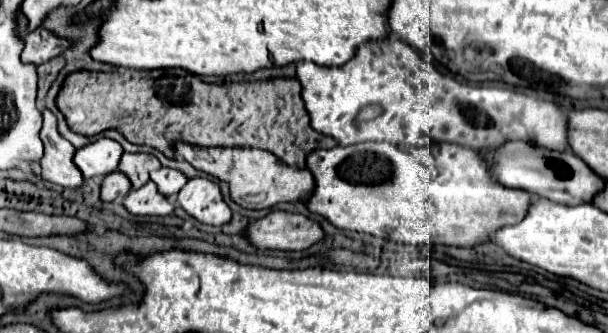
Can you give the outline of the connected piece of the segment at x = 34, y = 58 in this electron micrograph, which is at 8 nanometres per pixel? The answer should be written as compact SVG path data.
M36 29L24 35L24 51L22 51L22 63L32 63L32 65L42 65L50 61L52 57L60 55L68 43L64 39L54 37L46 29Z

